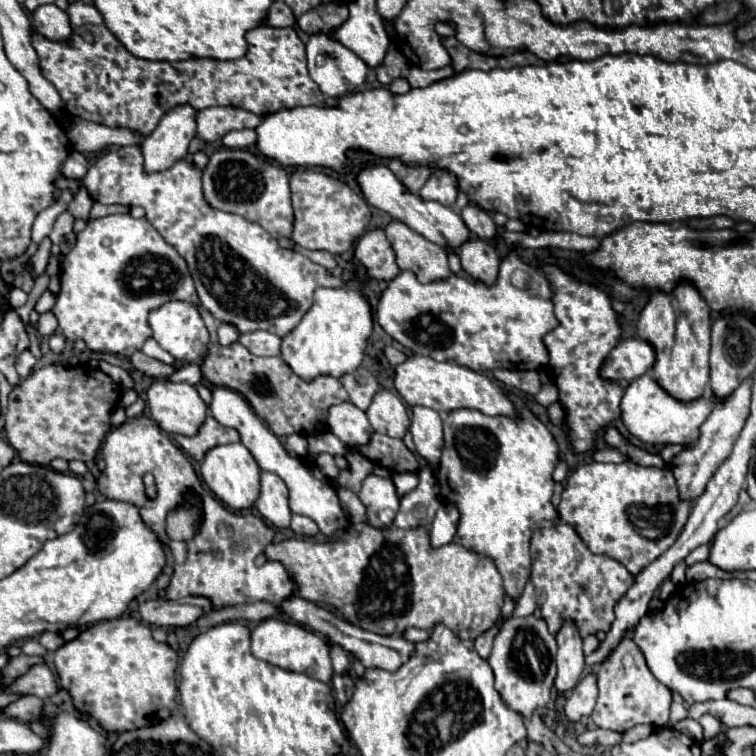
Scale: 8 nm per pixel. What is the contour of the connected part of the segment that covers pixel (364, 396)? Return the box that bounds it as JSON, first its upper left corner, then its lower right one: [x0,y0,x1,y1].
[339,366,381,410]

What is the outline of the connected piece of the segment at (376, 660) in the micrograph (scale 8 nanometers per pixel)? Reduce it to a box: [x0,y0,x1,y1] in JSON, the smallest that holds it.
[281,596,415,670]

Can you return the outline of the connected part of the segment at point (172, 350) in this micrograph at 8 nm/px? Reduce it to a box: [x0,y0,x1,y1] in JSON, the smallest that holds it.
[149,300,209,362]

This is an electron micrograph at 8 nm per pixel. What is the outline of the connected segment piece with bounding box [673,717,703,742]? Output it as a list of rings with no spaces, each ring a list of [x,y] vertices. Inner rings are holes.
[[[687,717],[680,720],[673,728],[678,732],[688,735],[697,742],[701,742],[703,740],[703,729],[699,722],[692,718]]]

